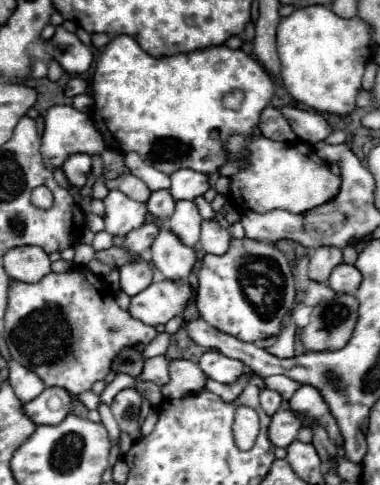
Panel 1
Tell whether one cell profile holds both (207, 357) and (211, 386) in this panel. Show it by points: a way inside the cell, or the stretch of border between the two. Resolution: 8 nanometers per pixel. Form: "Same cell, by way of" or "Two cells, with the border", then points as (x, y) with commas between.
Two cells, with the border (207, 379), (215, 380), (216, 382), (222, 384), (235, 384), (237, 381), (239, 381), (241, 377), (243, 377), (245, 373), (248, 372)

